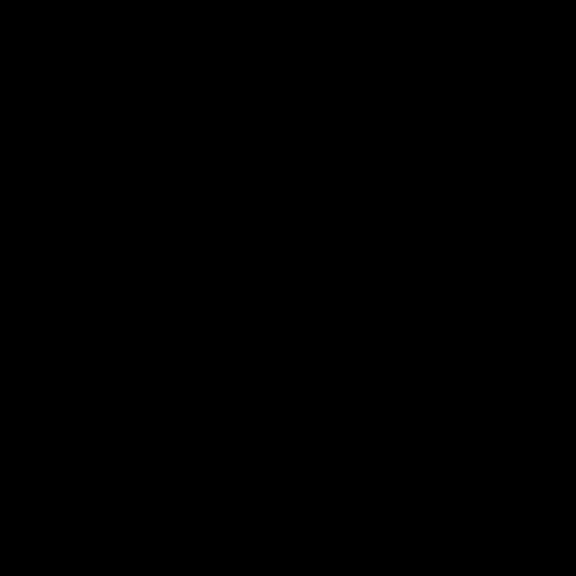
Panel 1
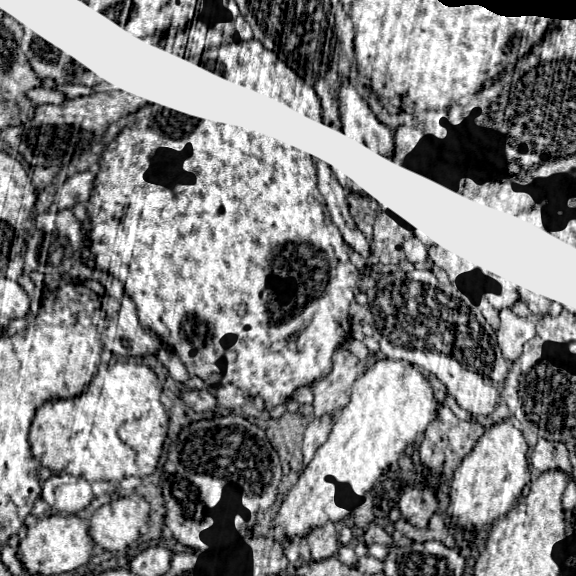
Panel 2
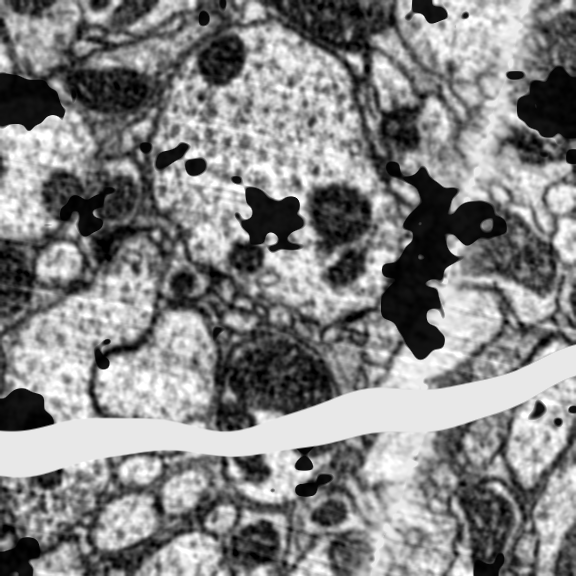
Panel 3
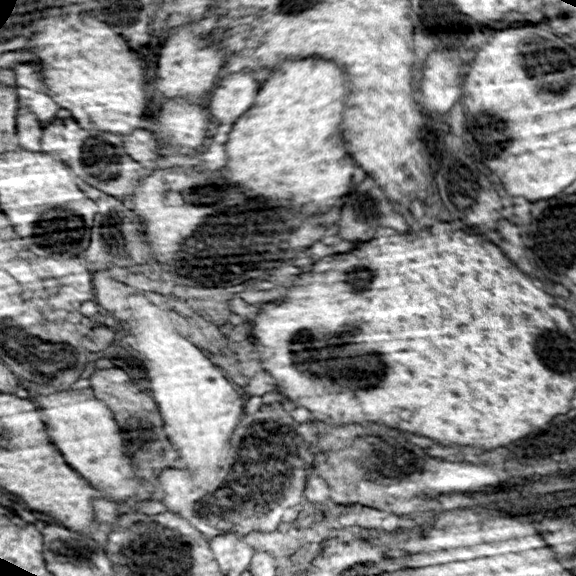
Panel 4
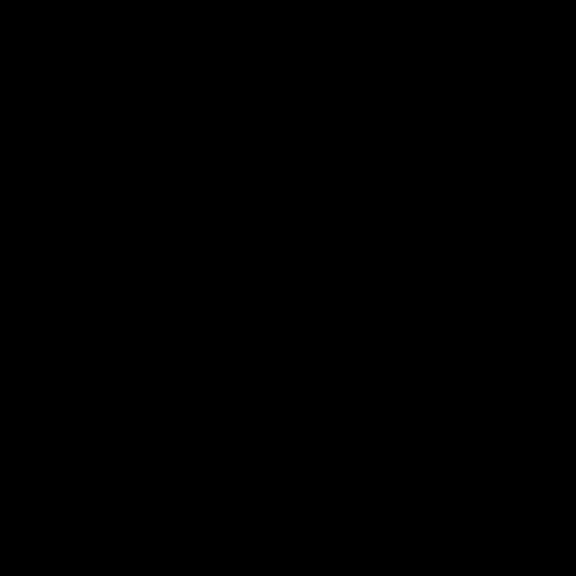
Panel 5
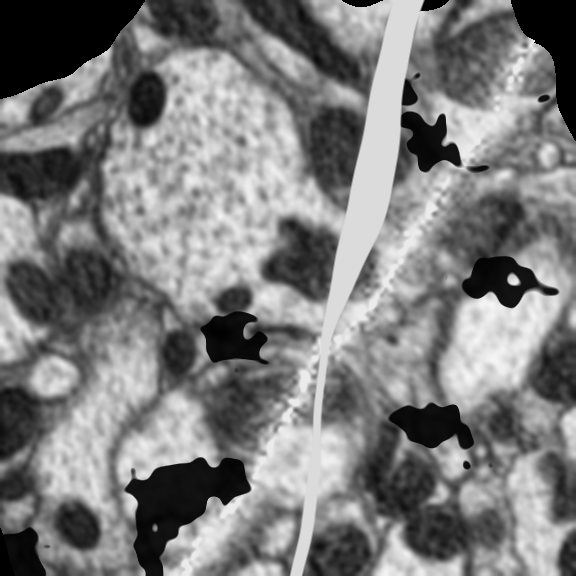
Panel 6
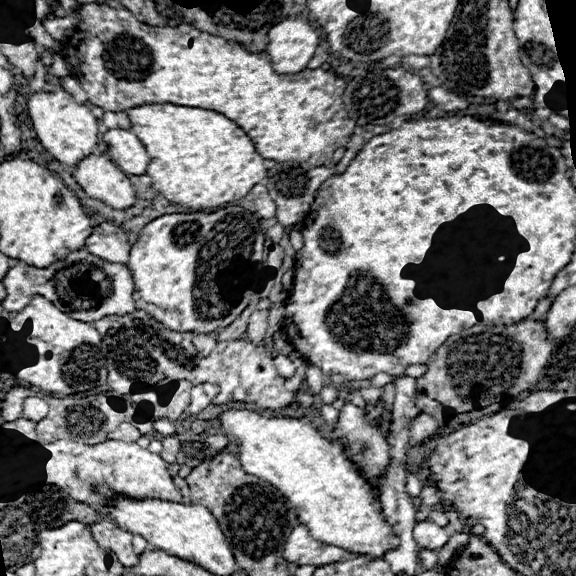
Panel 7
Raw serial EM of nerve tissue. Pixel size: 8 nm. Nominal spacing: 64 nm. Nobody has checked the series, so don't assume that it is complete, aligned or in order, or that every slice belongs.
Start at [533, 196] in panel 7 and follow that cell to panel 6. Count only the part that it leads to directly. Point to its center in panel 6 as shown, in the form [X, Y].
[208, 195]

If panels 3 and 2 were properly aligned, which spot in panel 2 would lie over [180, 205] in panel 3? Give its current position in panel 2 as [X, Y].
[127, 258]

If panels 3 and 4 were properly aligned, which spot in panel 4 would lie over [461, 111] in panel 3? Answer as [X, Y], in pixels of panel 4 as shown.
[380, 524]

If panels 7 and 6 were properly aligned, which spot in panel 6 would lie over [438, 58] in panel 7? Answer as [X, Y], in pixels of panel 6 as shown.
[37, 199]

